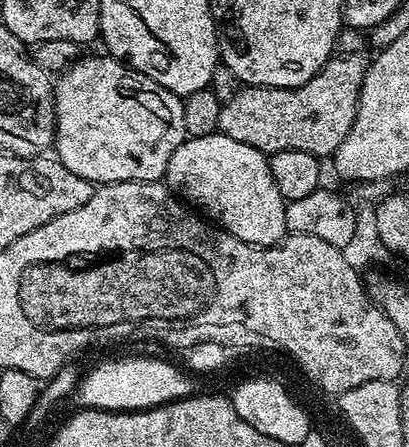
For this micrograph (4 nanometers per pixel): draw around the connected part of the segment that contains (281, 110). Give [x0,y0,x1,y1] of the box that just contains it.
[218,28,372,159]

